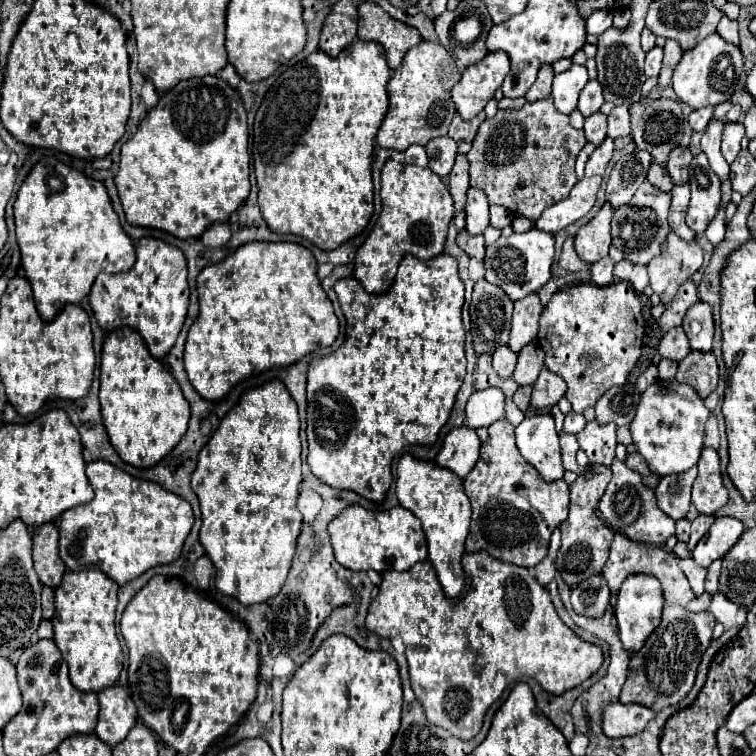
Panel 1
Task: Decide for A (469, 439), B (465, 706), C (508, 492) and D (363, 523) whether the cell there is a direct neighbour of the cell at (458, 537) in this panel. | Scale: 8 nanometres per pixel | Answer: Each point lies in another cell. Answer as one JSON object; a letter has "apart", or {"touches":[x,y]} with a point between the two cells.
{"A":{"touches":[449,469]},"B":{"touches":[439,580]},"C":{"touches":[470,515]},"D":{"touches":[421,526]}}

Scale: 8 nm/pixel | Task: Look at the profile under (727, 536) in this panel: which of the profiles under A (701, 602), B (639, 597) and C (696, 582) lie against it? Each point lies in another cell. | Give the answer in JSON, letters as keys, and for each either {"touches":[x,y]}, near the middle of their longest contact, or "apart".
{"A":"apart","B":"apart","C":{"touches":[697,564]}}

